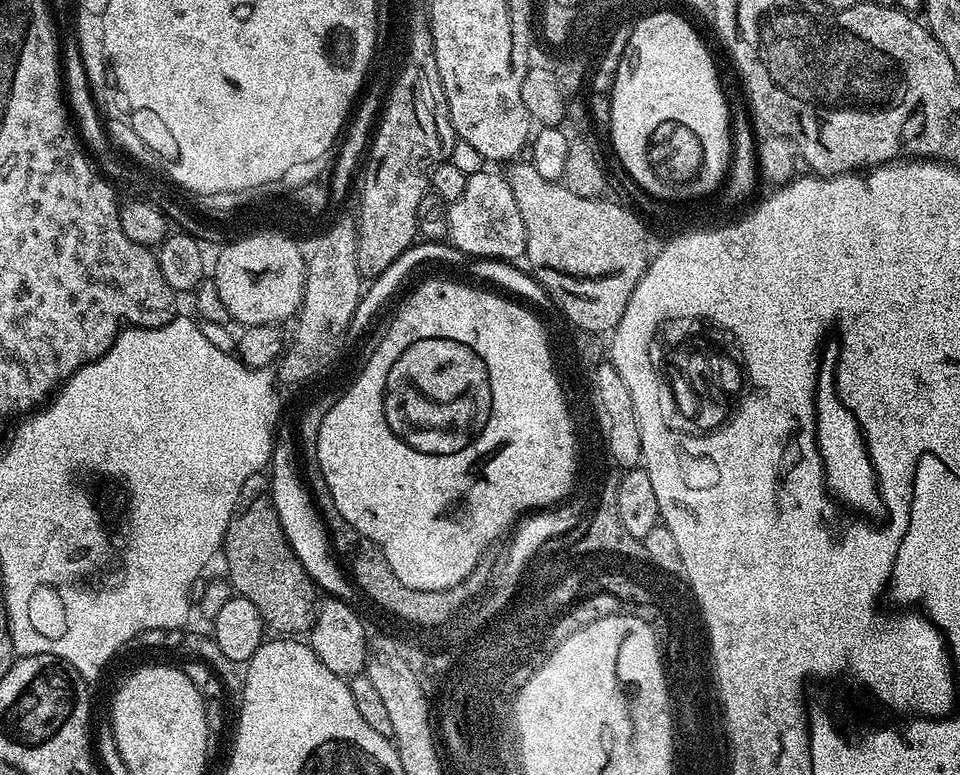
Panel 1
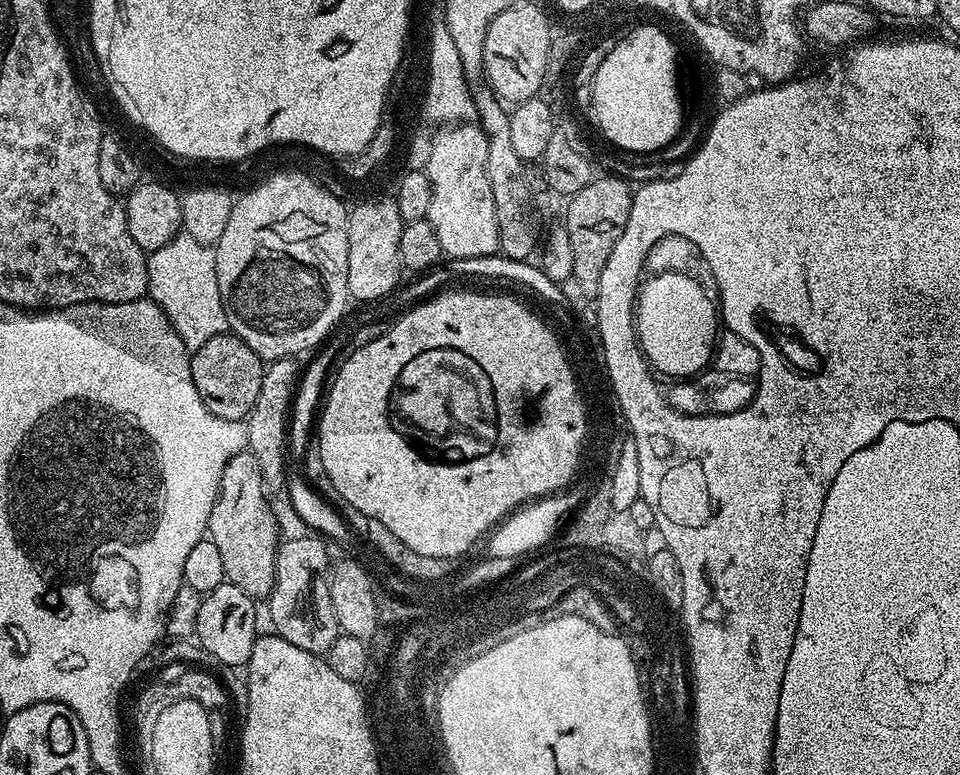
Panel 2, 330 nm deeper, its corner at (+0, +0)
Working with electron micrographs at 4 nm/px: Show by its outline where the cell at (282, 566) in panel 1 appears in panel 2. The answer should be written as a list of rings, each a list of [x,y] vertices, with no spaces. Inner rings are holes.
[[[245,450],[230,457],[222,470],[220,493],[210,510],[206,533],[207,539],[218,546],[225,581],[253,598],[267,598],[272,592],[276,550],[282,539],[264,486],[265,475],[252,452]]]

